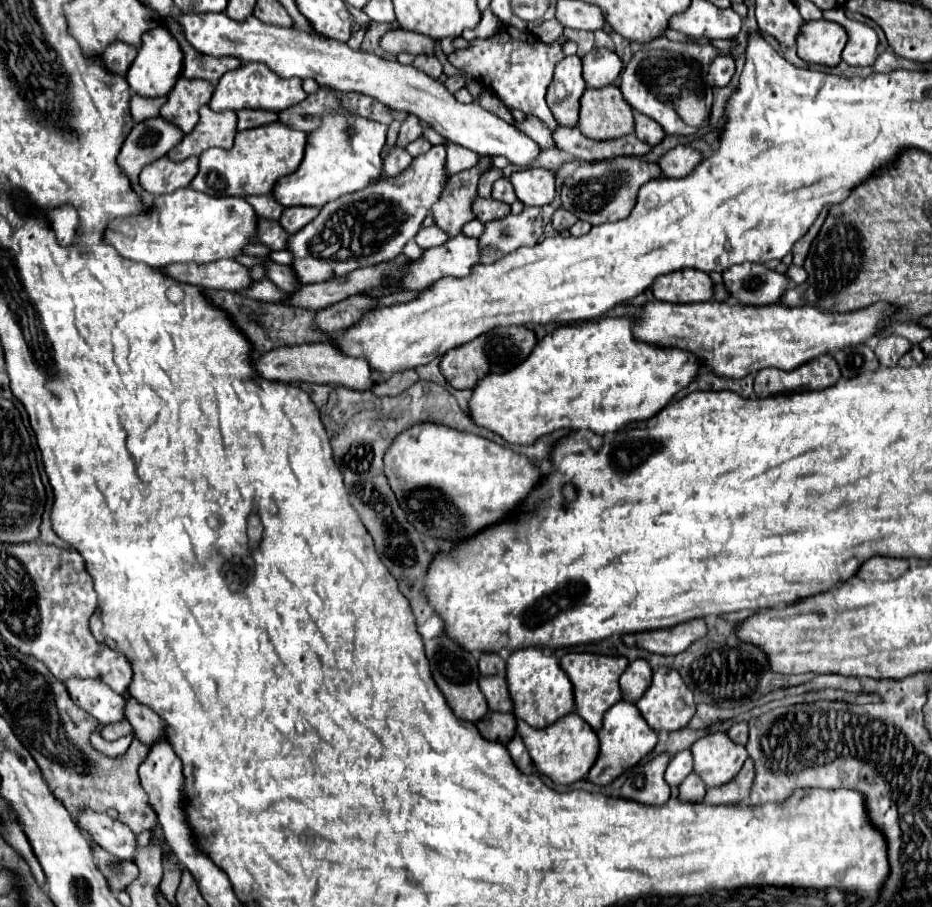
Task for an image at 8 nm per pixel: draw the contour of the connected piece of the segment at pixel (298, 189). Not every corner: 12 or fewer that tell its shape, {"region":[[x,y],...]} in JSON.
{"region":[[322,115],[284,207],[322,207],[380,179],[386,125]]}

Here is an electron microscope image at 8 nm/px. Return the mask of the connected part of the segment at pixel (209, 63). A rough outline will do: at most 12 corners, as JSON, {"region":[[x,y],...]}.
{"region":[[168,19],[168,31],[184,51],[182,75],[216,83],[238,69],[238,57],[200,55],[184,29]]}

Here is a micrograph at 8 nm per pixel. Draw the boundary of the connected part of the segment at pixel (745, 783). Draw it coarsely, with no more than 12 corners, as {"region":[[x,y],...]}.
{"region":[[754,761],[726,785],[708,787],[704,803],[742,803],[754,783]]}

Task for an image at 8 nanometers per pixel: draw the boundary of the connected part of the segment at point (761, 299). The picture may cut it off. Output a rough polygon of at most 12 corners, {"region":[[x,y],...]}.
{"region":[[762,263],[722,273],[744,305],[780,303],[788,275]]}

